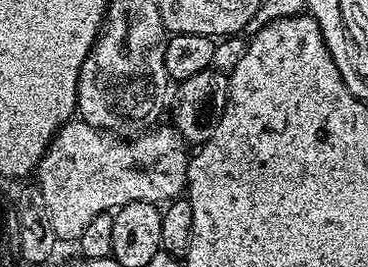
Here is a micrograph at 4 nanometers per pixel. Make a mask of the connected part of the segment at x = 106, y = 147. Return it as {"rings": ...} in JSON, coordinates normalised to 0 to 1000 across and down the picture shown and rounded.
{"rings":[[[201,438],[188,457],[168,461],[144,509],[133,554],[101,622],[95,685],[111,704],[117,753],[128,753],[128,798],[139,798],[139,858],[149,858],[158,899],[209,903],[236,843],[272,801],[315,794],[321,775],[356,753],[399,753],[438,768],[484,742],[505,712],[514,678],[516,592],[519,566],[503,517],[467,468],[427,468],[402,498],[332,528],[304,502],[277,498],[261,476],[236,468],[228,446]]]}

